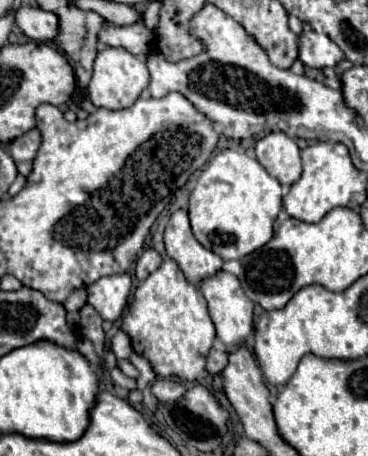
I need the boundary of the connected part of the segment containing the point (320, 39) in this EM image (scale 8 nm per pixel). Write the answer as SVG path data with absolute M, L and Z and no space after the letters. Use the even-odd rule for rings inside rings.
M314 30L298 36L298 58L310 68L336 66L340 60L344 60L342 50L326 34L318 34Z

